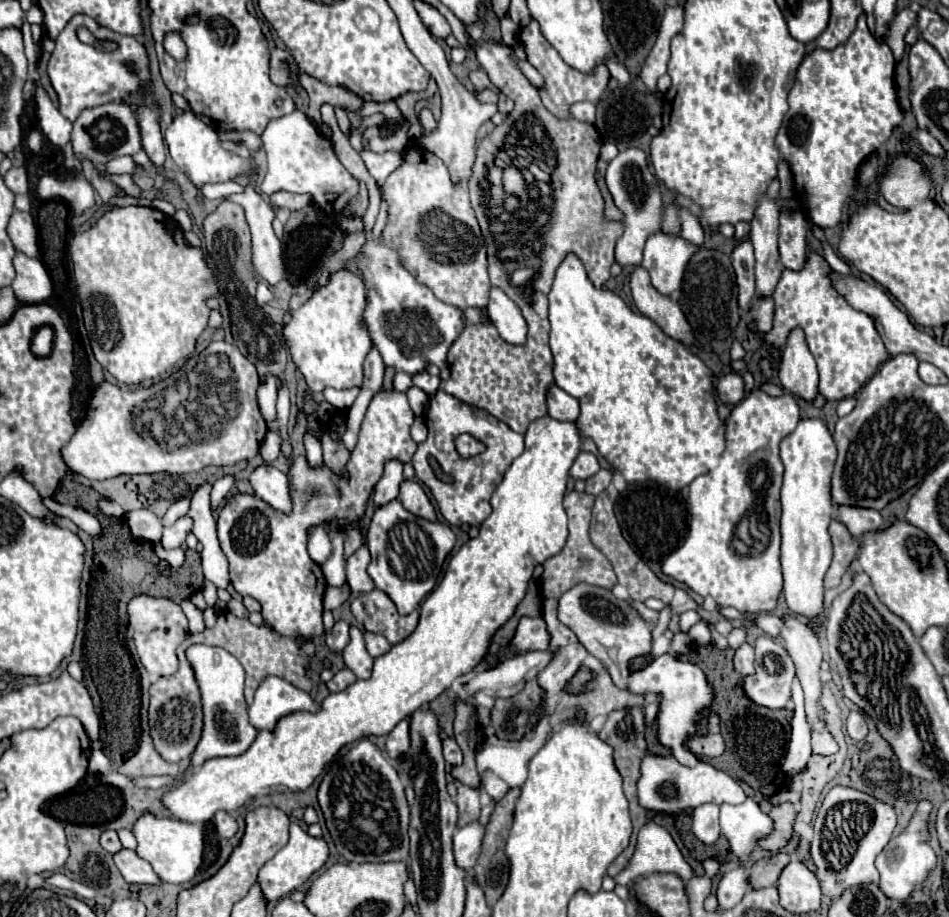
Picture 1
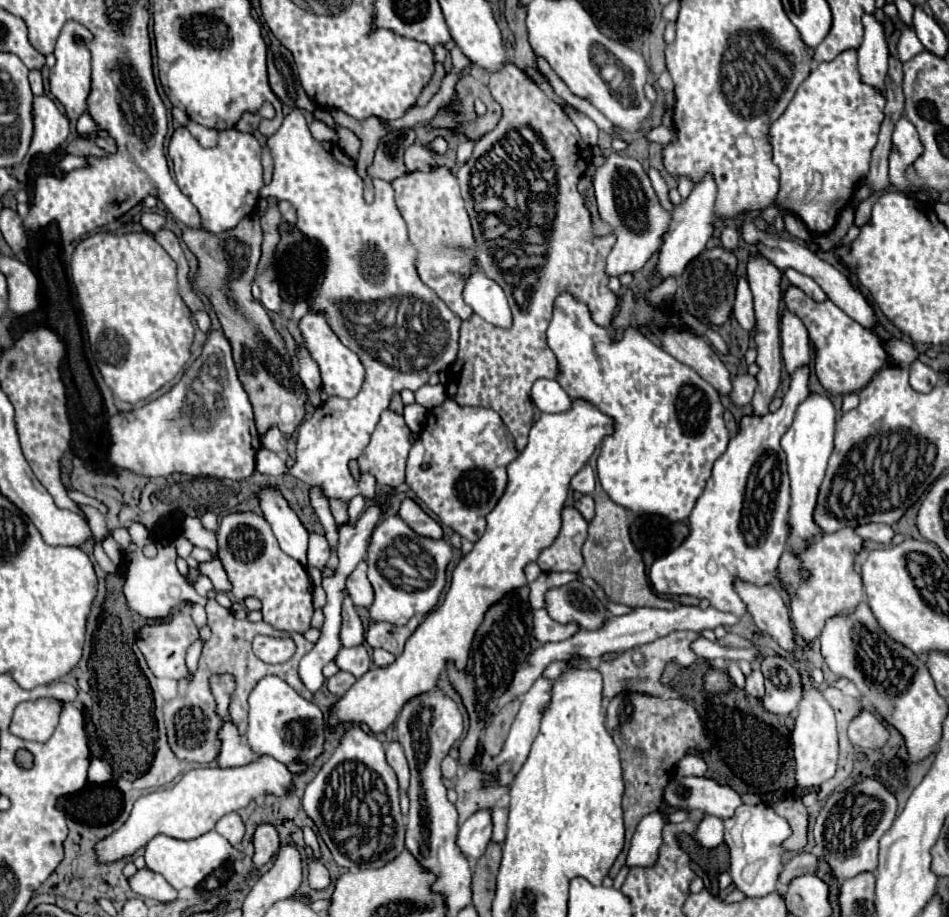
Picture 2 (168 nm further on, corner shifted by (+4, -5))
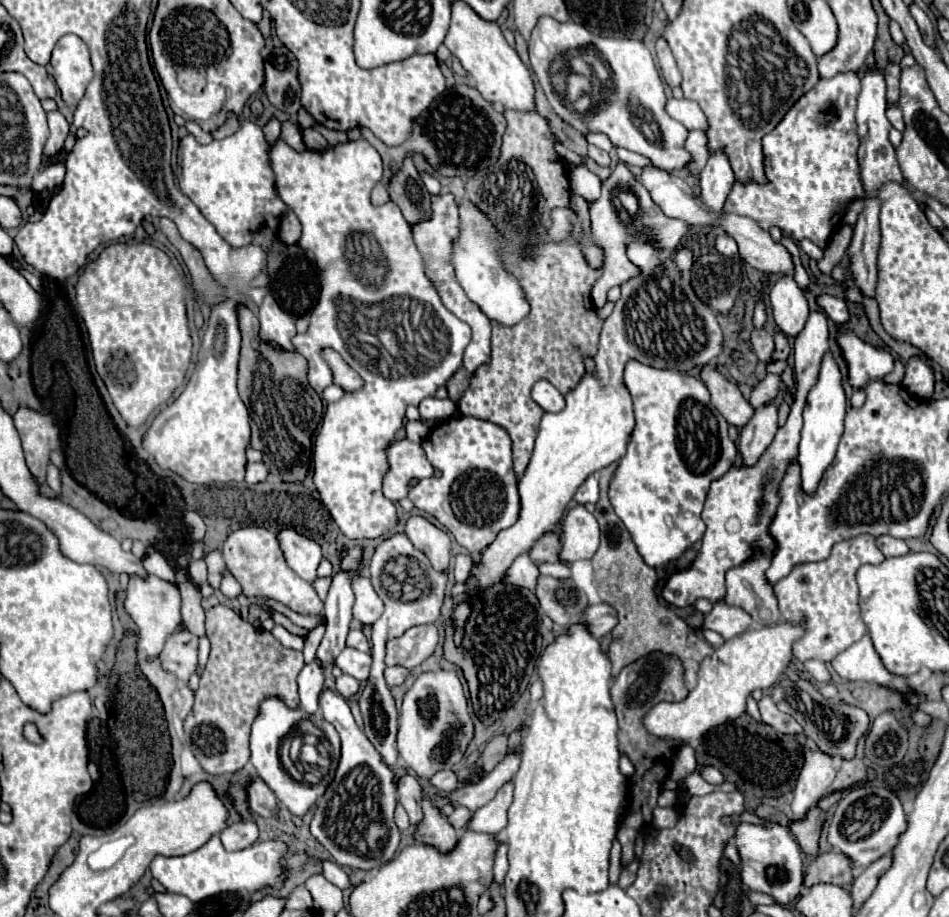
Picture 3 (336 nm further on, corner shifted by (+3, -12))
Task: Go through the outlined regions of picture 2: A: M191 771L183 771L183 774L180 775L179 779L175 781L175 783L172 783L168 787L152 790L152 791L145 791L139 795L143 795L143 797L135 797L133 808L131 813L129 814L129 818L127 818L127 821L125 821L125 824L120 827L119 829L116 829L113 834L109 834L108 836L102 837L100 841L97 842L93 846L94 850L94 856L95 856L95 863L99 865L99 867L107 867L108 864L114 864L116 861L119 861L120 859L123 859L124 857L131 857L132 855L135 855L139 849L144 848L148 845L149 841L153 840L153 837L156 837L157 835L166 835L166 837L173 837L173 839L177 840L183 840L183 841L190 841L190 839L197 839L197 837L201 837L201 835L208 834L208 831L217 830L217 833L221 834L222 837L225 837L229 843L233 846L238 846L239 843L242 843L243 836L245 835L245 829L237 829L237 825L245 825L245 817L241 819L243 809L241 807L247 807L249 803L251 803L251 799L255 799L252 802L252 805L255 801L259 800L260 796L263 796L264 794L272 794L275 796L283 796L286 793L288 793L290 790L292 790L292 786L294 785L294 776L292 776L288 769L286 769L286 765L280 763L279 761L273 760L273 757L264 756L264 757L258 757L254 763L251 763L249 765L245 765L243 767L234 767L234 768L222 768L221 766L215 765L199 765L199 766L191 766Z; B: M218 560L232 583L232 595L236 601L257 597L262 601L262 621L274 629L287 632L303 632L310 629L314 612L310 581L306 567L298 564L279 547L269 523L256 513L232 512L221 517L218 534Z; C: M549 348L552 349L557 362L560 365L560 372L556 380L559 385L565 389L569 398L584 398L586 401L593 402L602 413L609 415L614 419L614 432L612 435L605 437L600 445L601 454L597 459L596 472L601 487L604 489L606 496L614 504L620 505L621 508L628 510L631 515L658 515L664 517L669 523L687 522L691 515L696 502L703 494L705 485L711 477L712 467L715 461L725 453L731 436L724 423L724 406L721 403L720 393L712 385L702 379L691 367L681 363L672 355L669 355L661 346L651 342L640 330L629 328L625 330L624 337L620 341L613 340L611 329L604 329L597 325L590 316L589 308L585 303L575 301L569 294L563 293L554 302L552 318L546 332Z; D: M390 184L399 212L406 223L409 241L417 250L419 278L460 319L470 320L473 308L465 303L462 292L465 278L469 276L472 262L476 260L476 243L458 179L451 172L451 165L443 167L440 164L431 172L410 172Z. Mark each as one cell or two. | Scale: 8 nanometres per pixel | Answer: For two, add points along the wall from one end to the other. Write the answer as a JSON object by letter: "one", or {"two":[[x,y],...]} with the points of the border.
{"A":{"two":[[240,812],[234,811],[225,814],[215,824],[214,829]]},"B":"one","C":"one","D":"one"}

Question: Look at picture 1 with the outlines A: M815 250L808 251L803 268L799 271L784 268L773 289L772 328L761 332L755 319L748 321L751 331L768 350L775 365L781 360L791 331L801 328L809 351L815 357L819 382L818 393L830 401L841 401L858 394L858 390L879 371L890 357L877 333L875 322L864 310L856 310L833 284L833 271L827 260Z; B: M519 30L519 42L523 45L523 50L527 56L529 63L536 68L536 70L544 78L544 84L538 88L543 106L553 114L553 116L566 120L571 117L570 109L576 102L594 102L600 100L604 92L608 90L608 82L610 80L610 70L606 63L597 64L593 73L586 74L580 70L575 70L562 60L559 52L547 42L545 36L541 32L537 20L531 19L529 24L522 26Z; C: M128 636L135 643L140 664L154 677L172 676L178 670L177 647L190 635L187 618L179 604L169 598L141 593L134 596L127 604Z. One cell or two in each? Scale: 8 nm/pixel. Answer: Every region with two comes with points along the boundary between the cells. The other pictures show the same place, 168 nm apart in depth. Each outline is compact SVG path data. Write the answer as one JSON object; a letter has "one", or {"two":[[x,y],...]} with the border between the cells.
{"A":"one","B":"one","C":"one"}

